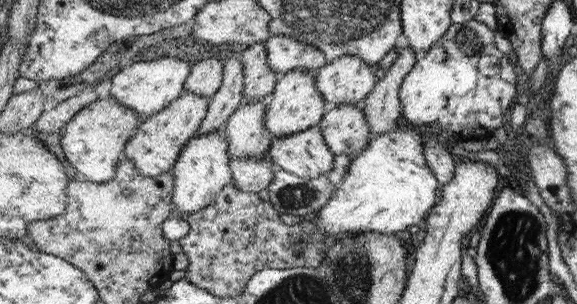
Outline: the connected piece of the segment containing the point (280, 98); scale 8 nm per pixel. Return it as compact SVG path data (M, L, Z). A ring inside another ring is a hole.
M298 68L297 71L288 72L282 75L278 87L266 99L266 127L270 130L271 136L282 137L296 132L305 131L321 122L325 97L319 93L317 86L317 69L305 71Z

